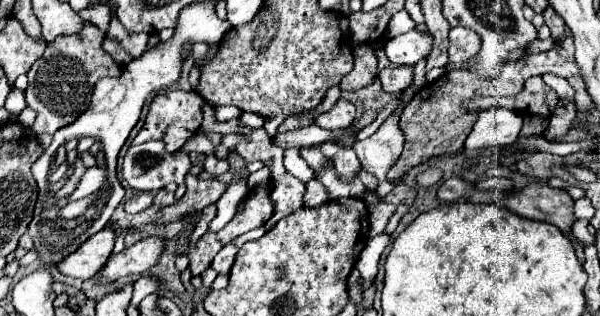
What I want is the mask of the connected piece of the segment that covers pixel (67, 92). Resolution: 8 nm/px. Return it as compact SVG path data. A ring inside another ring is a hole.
M84 21L80 33L56 37L52 43L48 43L44 55L32 65L32 69L28 71L26 103L36 111L36 121L30 127L34 135L52 135L56 129L72 123L88 107L94 83L100 77L120 75L122 67L102 51L102 41L104 33L90 21Z

